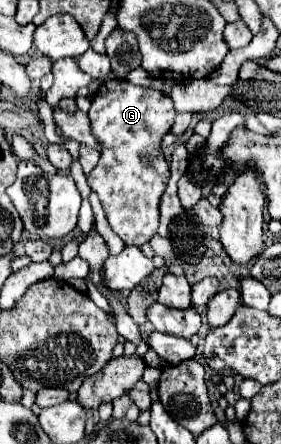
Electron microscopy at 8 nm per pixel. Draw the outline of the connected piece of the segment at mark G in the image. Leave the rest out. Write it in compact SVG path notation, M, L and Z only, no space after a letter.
M109 79L91 99L89 119L91 133L101 143L101 159L87 175L87 183L99 195L111 229L125 245L141 247L157 233L159 201L171 177L161 141L175 119L173 101L163 91L137 87L127 79Z

